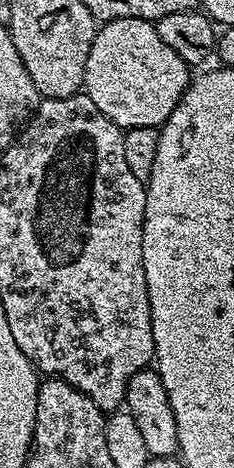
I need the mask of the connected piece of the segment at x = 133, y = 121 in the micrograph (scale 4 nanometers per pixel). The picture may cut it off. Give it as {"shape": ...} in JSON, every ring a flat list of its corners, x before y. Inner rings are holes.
{"shape":[[118,18,101,23,96,29,90,58,86,58,83,91,122,130,138,126,159,128,174,114,174,106,187,90,188,72,190,65,158,38,153,21]]}

